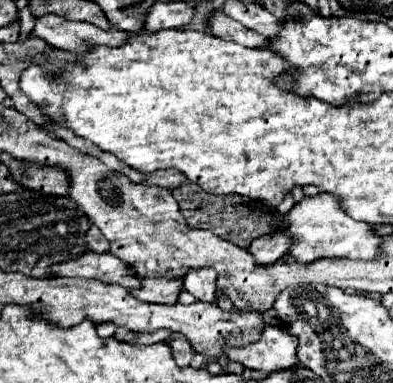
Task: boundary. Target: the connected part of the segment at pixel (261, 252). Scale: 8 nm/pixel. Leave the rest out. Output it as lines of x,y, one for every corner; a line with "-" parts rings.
263,235
253,239
247,251
253,255
253,259
259,265
269,265
281,259
287,253
289,245
291,245
291,239
287,235

